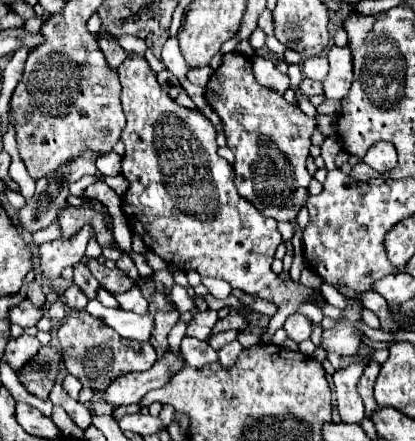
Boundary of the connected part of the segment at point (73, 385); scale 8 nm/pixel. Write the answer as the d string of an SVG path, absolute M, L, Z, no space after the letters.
M66 374L62 386L64 386L64 390L68 392L68 396L72 396L72 398L76 398L78 392L80 392L80 388L82 388L82 384L78 382L78 378L74 378L72 374Z

